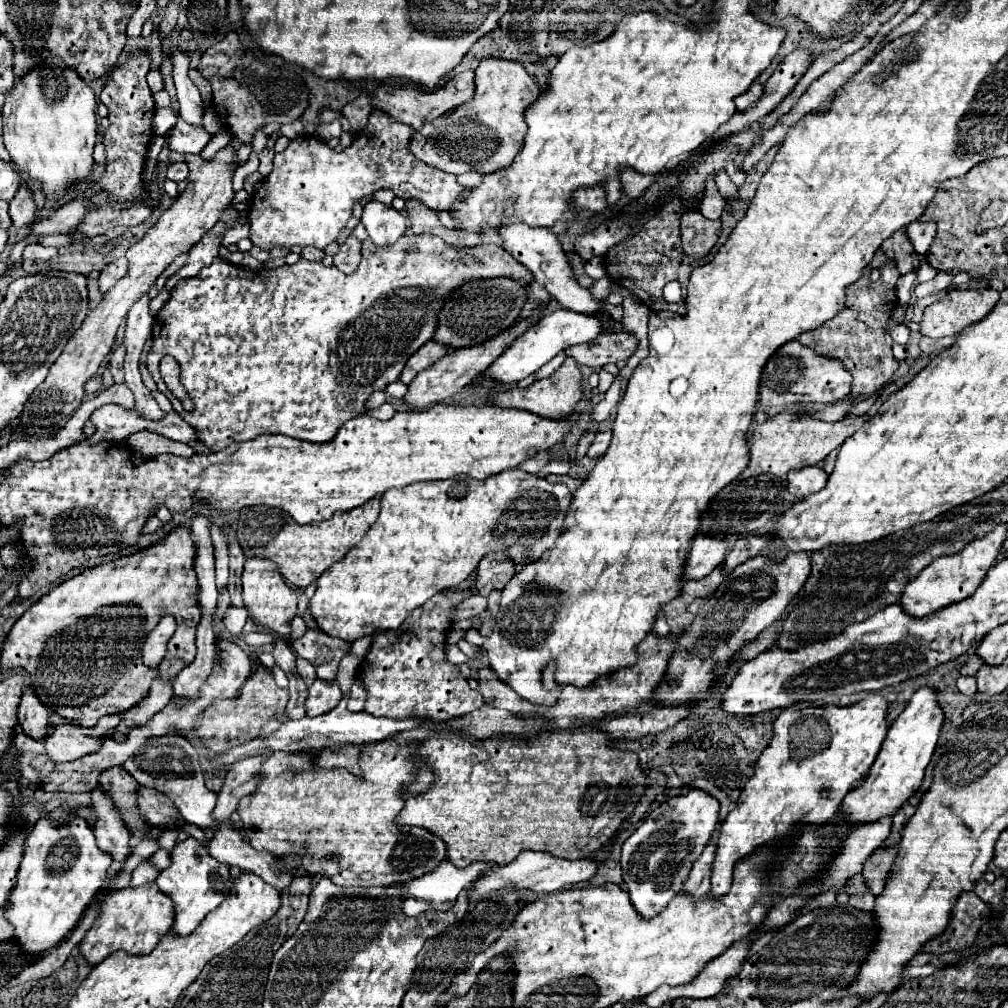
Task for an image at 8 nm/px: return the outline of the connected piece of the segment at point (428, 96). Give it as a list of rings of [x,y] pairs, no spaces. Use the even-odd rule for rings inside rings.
[[[461,72],[451,80],[451,86],[435,90],[435,92],[419,92],[415,88],[389,88],[387,84],[381,84],[373,94],[371,94],[371,104],[375,110],[381,110],[389,116],[393,116],[397,122],[403,122],[415,130],[419,130],[425,122],[431,122],[435,118],[439,118],[441,114],[453,110],[455,106],[467,102],[473,92],[475,92],[475,84],[473,84],[473,76],[475,72]]]

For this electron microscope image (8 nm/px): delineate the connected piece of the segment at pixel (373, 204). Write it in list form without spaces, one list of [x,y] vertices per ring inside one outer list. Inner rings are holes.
[[[371,200],[363,206],[361,222],[365,224],[369,238],[377,246],[395,244],[407,230],[405,216],[401,212],[397,212],[393,206],[385,206],[377,200]]]

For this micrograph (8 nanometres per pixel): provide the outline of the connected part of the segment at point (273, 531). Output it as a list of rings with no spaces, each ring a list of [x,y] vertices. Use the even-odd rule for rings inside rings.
[[[379,500],[365,502],[359,508],[333,514],[329,520],[307,526],[291,522],[287,514],[283,514],[283,510],[267,510],[267,506],[253,506],[251,510],[239,512],[235,534],[245,556],[273,560],[281,576],[289,584],[305,588],[311,582],[315,582],[331,564],[339,562],[353,546],[357,546],[371,528],[371,524],[377,520],[377,516],[379,516]]]

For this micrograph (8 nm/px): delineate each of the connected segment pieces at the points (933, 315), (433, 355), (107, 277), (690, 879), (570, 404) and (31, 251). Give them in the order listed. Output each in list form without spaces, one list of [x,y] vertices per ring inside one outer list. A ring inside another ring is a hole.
[[[993,288],[949,290],[943,300],[927,306],[919,332],[927,338],[957,336],[967,326],[983,320],[999,302],[999,292]]]
[[[427,342],[423,344],[407,362],[407,366],[403,368],[403,374],[401,374],[401,382],[403,384],[409,384],[417,372],[425,370],[427,366],[435,364],[439,358],[443,358],[447,354],[447,348],[445,346],[435,346],[435,342]]]
[[[119,256],[117,260],[113,260],[111,264],[107,264],[107,266],[101,270],[99,290],[101,290],[103,294],[109,292],[109,288],[115,286],[115,282],[121,280],[125,274],[127,274],[127,260],[125,260],[125,256]]]
[[[699,864],[693,868],[693,874],[687,876],[683,882],[683,892],[687,892],[693,900],[699,900],[707,894],[711,886],[711,864]]]
[[[567,358],[561,368],[551,376],[549,384],[531,384],[527,388],[513,388],[509,392],[497,394],[495,404],[503,406],[503,408],[519,408],[519,410],[527,410],[533,414],[539,414],[543,418],[555,418],[555,420],[563,420],[567,416],[571,416],[575,412],[577,402],[583,396],[583,376],[579,372],[579,366],[573,358]],[[549,384],[553,384],[553,390],[549,390]]]
[[[37,243],[28,245],[27,250],[25,250],[25,254],[28,254],[28,258],[49,260],[49,258],[57,256],[57,248],[45,248],[45,246]]]

